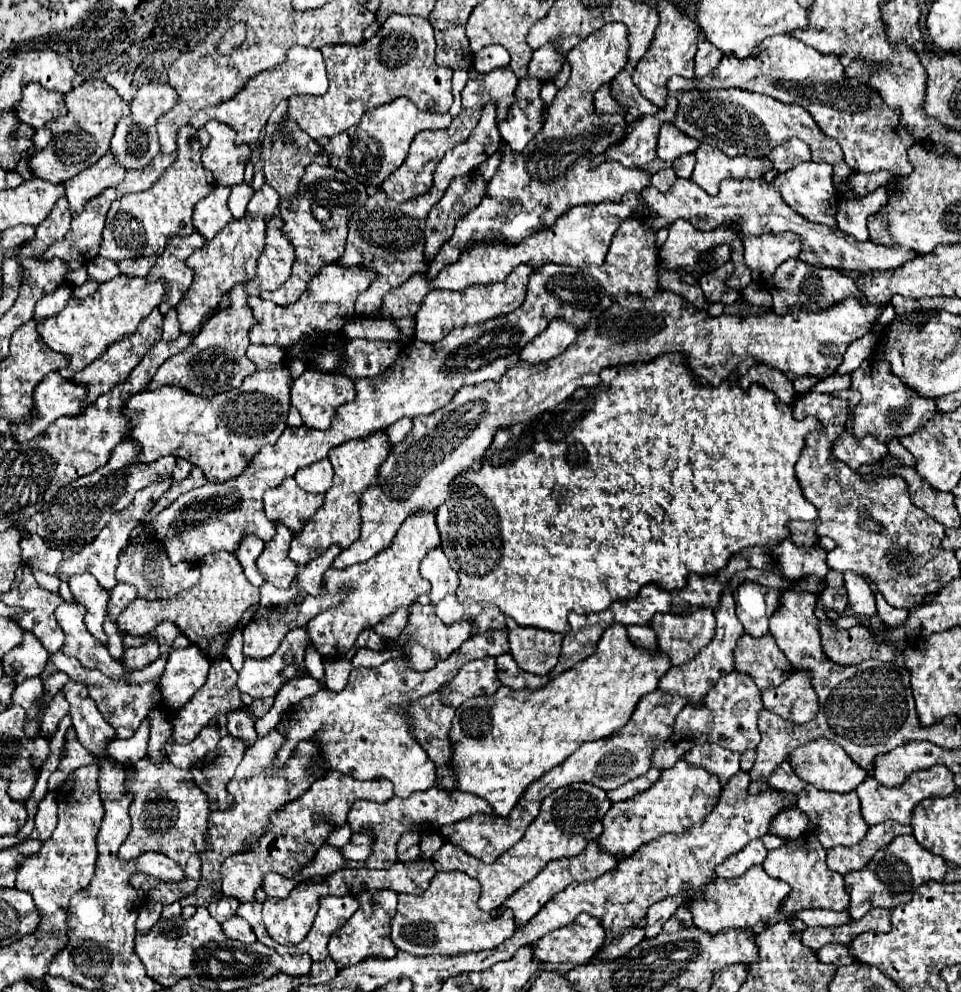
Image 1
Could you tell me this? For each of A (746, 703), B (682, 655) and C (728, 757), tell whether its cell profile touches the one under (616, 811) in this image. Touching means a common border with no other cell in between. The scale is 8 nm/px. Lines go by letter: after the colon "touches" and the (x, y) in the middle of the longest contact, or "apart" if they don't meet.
A: touches (673, 765)
B: apart
C: touches (704, 769)

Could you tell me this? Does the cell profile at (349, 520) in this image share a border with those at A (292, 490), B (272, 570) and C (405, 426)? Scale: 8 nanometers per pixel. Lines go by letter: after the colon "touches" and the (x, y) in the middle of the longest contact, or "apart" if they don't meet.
A: touches (311, 516)
B: touches (288, 553)
C: touches (388, 438)

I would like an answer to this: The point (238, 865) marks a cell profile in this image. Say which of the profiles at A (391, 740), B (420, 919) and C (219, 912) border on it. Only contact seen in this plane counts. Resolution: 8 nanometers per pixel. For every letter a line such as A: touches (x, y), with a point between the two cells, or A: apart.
A: touches (366, 779)
B: apart
C: touches (233, 896)

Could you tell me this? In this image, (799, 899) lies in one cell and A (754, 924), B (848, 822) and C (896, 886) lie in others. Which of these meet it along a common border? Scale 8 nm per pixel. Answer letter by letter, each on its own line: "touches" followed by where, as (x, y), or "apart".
A: touches (781, 880)
B: touches (817, 838)
C: touches (846, 891)

